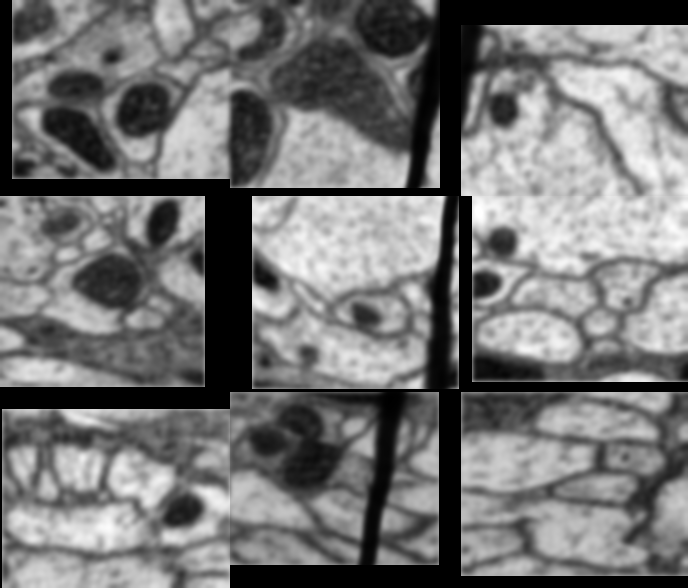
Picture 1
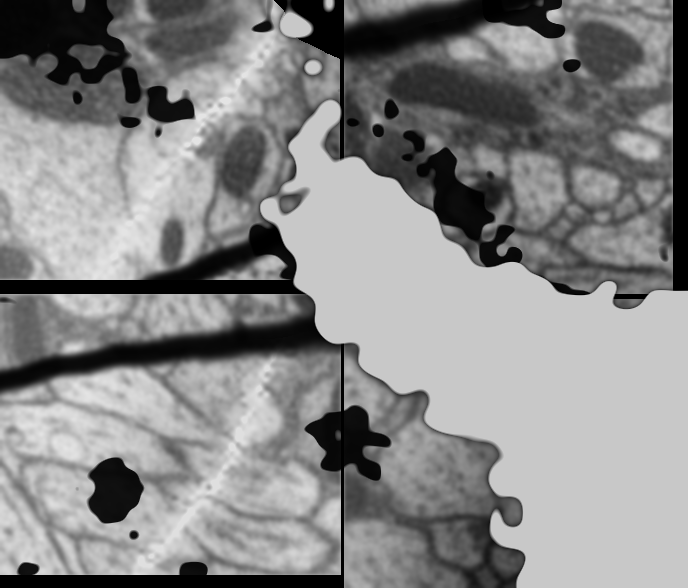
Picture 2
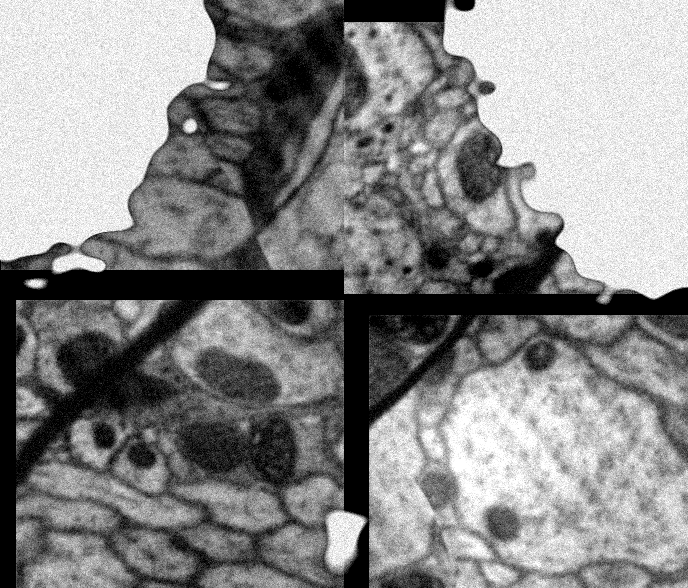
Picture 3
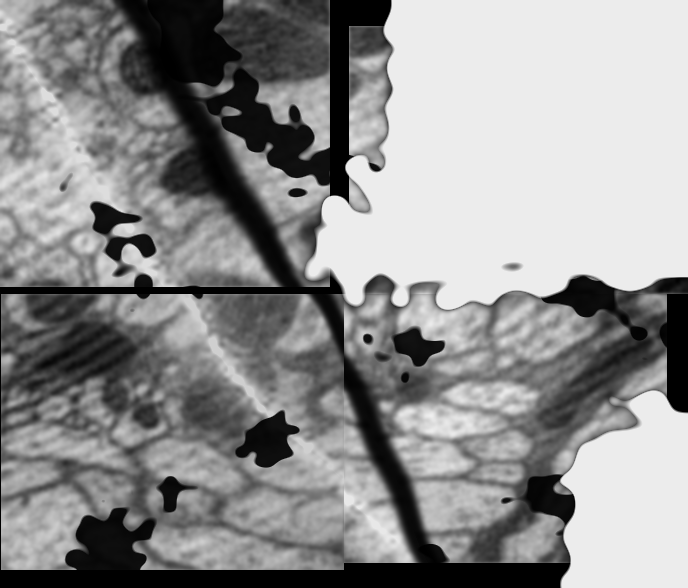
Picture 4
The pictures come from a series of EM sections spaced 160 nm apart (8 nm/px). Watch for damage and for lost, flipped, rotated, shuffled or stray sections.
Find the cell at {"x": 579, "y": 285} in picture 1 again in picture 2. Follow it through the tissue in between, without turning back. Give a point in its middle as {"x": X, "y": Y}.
{"x": 507, "y": 558}

